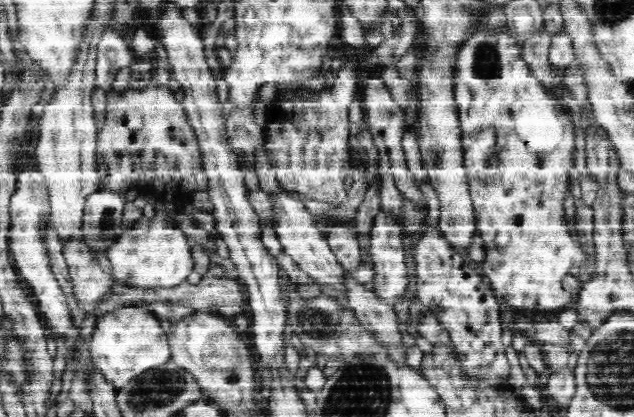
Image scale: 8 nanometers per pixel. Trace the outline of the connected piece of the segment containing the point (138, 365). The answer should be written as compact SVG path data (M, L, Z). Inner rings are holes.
M123 307L107 312L96 323L90 339L91 355L97 372L116 391L133 382L144 372L171 359L166 326L153 313Z

